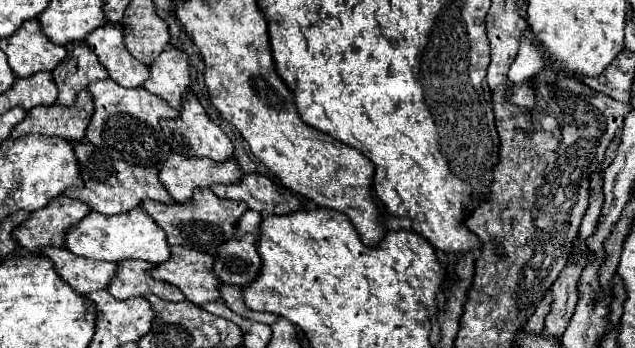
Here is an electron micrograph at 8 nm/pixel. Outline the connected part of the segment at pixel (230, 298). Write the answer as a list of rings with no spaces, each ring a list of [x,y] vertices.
[[[221,285],[221,287],[219,287],[219,293],[221,293],[223,303],[225,303],[231,311],[237,311],[237,315],[241,315],[241,317],[245,317],[245,319],[259,321],[259,323],[265,323],[265,325],[273,325],[273,323],[277,321],[275,315],[255,313],[255,311],[251,311],[249,307],[245,307],[245,303],[243,303],[243,289],[237,287],[237,285]]]

